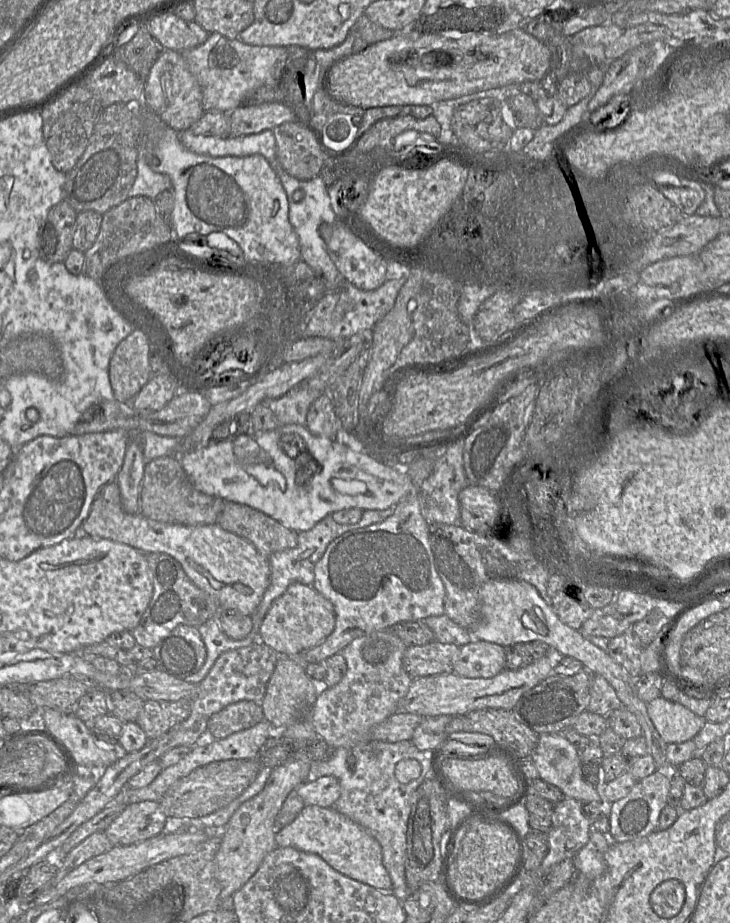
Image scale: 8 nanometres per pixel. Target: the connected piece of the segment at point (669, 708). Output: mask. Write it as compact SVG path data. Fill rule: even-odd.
M662 696L647 703L647 713L655 729L667 744L693 740L706 722L704 717Z

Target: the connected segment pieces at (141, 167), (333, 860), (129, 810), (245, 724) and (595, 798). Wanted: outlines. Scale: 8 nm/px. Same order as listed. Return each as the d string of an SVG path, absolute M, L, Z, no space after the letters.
M141 137L137 158L137 176L128 193L128 198L147 197L154 200L160 193L170 190L171 186L168 175L153 171L146 163Z
M305 805L292 823L276 832L275 841L278 847L293 847L303 852L317 854L341 874L382 892L392 892L392 880L383 864L382 848L379 842L362 826L332 807Z
M156 801L131 803L104 833L114 846L127 846L165 832L168 817Z
M238 701L227 705L209 718L207 736L209 739L226 738L233 733L249 729L264 719L260 702Z
M562 733L539 735L538 744L530 759L534 763L540 779L558 787L565 797L573 798L582 804L595 804L602 811L603 817L609 817L611 803L606 798L601 798L597 789L584 780L580 766L580 753Z

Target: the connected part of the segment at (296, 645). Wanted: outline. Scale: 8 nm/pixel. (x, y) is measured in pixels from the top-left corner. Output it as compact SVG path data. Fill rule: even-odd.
M296 582L270 606L259 629L259 640L280 656L298 656L322 643L334 628L335 611L332 603L312 585Z

